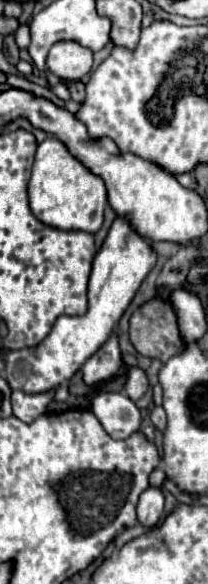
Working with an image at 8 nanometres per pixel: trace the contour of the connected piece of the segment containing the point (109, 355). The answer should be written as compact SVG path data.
M113 334L81 368L83 372L83 380L87 386L95 386L103 380L109 380L117 374L117 370L121 368L121 352L119 352L119 344L117 344L117 336Z

